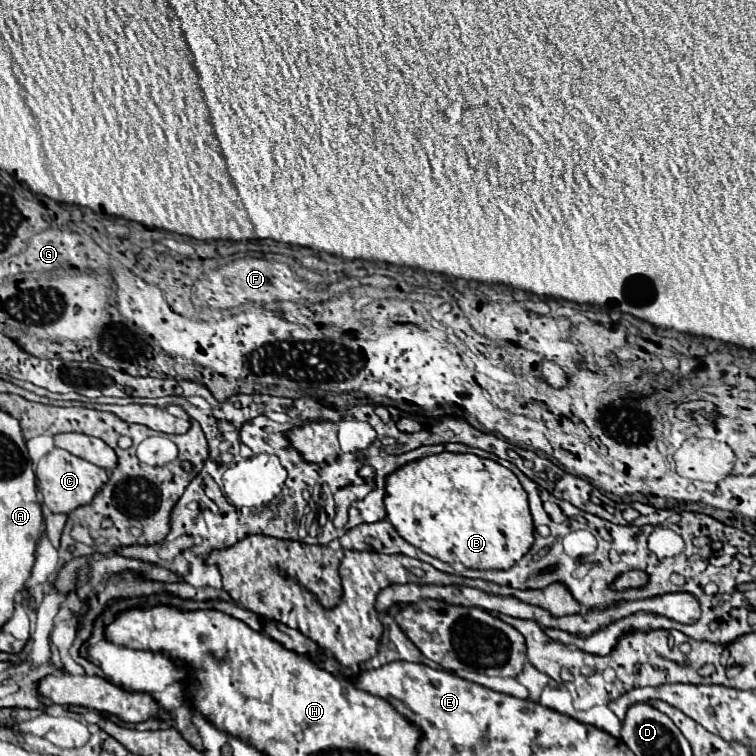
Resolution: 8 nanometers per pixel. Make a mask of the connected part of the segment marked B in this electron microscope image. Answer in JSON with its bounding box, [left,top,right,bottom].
[385,453,533,569]

